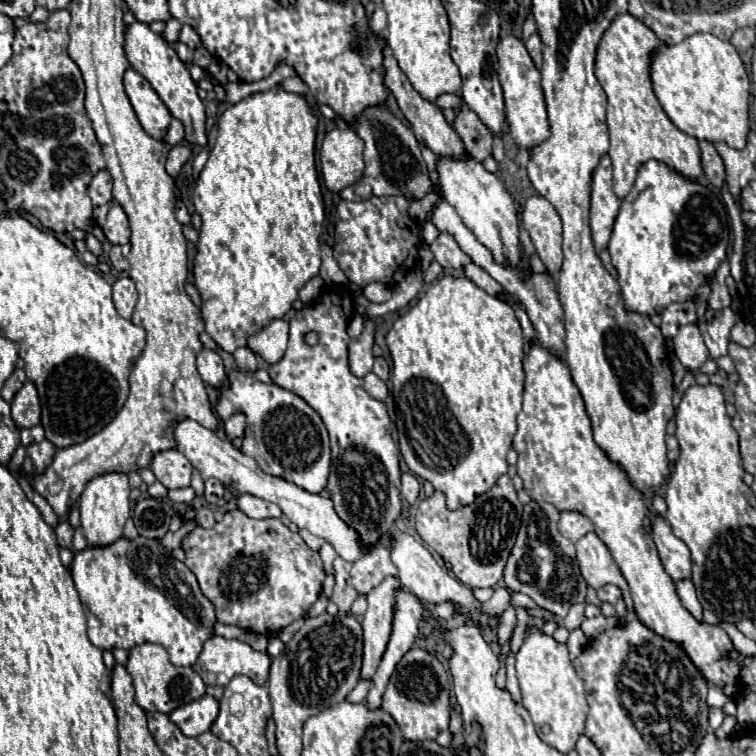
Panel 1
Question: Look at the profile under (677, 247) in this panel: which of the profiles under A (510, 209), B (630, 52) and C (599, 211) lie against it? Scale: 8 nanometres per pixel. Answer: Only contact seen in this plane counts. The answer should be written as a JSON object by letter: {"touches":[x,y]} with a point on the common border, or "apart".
{"A":"apart","B":{"touches":[662,163]},"C":{"touches":[613,224]}}

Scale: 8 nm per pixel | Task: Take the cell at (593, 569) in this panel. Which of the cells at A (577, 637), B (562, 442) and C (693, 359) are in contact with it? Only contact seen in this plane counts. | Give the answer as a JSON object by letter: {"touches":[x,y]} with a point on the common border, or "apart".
{"A":"apart","B":{"touches":[614,561]},"C":"apart"}

